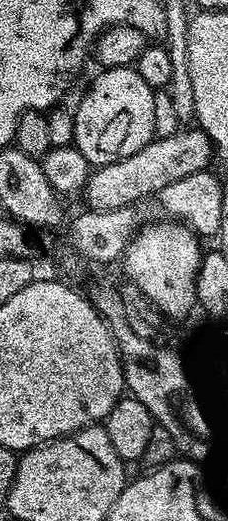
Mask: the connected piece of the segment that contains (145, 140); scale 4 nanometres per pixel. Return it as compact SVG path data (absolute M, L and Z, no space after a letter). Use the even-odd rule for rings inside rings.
M102 68L100 72L73 113L73 145L93 167L135 155L135 151L147 147L154 140L153 128L157 125L155 91L143 83L136 68Z

